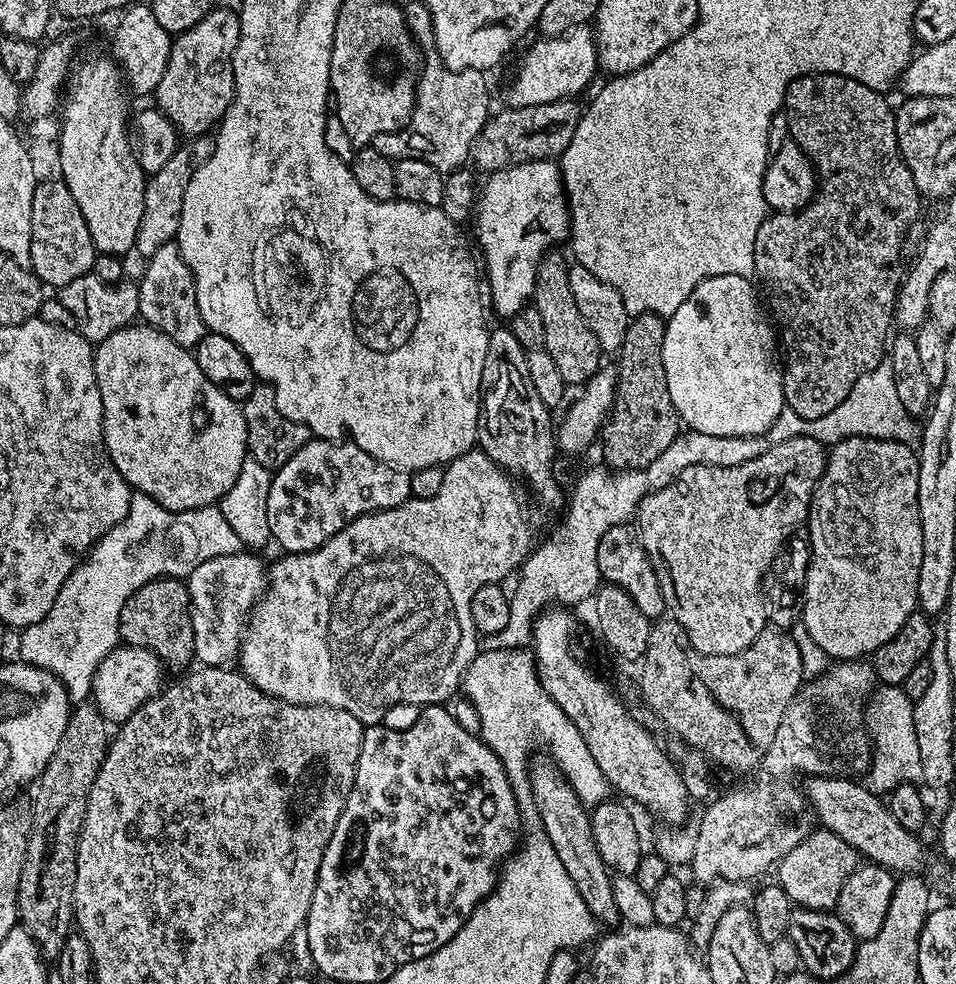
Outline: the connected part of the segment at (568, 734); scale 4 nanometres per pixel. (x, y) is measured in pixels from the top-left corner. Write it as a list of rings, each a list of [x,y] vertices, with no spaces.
[[[507,648],[506,650],[477,651],[475,658],[468,664],[464,671],[462,692],[468,695],[470,703],[476,707],[476,716],[480,719],[478,735],[485,744],[498,754],[502,766],[508,775],[508,781],[512,783],[512,789],[516,795],[520,810],[525,821],[537,819],[536,810],[532,803],[532,791],[528,781],[528,761],[533,755],[536,740],[545,740],[548,743],[547,755],[562,770],[562,774],[570,782],[570,786],[578,794],[578,798],[585,806],[595,806],[604,803],[610,796],[610,785],[606,774],[602,774],[602,766],[594,762],[594,754],[590,754],[590,746],[582,738],[578,726],[566,718],[562,706],[554,702],[554,698],[545,690],[540,681],[540,674],[536,671],[536,657],[531,651],[523,648]]]

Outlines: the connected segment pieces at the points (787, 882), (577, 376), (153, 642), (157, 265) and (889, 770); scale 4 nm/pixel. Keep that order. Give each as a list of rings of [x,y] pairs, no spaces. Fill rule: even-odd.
[[[814,830],[805,838],[805,840],[798,842],[798,846],[794,846],[794,850],[790,850],[790,854],[786,854],[780,859],[778,865],[778,871],[780,871],[778,883],[784,887],[786,894],[792,900],[793,905],[802,908],[828,910],[838,902],[846,878],[850,878],[850,874],[857,866],[857,852],[854,851],[841,836],[827,830]]]
[[[549,250],[536,271],[536,289],[532,291],[531,303],[538,310],[538,314],[542,314],[546,329],[543,347],[550,354],[550,358],[554,358],[565,385],[583,386],[595,372],[600,371],[602,353],[598,338],[594,338],[594,330],[590,330],[590,326],[586,326],[586,318],[578,314],[578,302],[574,302],[574,294],[570,290],[569,267],[569,261],[564,261],[560,250]]]
[[[165,578],[146,582],[130,598],[126,598],[126,606],[122,606],[120,615],[120,639],[125,645],[133,648],[149,648],[168,667],[187,669],[188,663],[193,663],[196,651],[194,650],[194,630],[192,619],[188,613],[188,585],[180,578]]]
[[[173,242],[162,246],[153,256],[147,257],[144,268],[144,277],[138,280],[140,293],[139,319],[147,327],[156,328],[166,334],[178,346],[192,350],[206,334],[204,319],[198,310],[196,297],[196,280],[192,277],[190,266],[182,258],[179,244]]]
[[[881,685],[865,707],[865,727],[872,739],[872,764],[867,773],[869,787],[878,794],[887,794],[902,784],[923,781],[922,762],[913,718],[913,701],[901,685]]]

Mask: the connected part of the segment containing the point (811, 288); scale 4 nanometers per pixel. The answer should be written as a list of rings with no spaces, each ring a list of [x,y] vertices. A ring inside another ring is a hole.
[[[809,72],[807,76],[791,80],[784,95],[782,111],[789,119],[789,137],[812,159],[818,187],[812,201],[797,212],[772,212],[764,217],[762,226],[758,226],[758,238],[754,238],[754,266],[756,267],[754,276],[762,288],[762,283],[764,283],[765,290],[769,292],[768,300],[766,296],[766,304],[779,328],[778,340],[782,345],[783,359],[784,356],[788,359],[788,365],[785,363],[782,368],[786,408],[802,420],[817,420],[830,414],[830,410],[834,410],[834,406],[838,406],[838,402],[842,402],[846,394],[854,390],[854,382],[858,382],[862,374],[870,374],[870,370],[878,367],[885,359],[886,345],[893,331],[891,328],[894,328],[896,294],[900,291],[902,279],[900,255],[904,252],[904,239],[907,238],[912,223],[920,216],[922,197],[914,186],[914,178],[910,170],[904,165],[904,160],[900,156],[900,147],[896,137],[896,113],[893,105],[888,105],[883,100],[884,98],[881,93],[874,91],[870,86],[849,76],[839,76],[833,72]]]

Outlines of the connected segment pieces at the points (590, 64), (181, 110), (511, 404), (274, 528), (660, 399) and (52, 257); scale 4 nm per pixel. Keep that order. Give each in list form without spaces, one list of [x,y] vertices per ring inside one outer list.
[[[591,27],[571,28],[567,36],[549,36],[537,41],[525,54],[508,88],[507,103],[511,107],[538,106],[540,103],[579,97],[579,92],[591,82],[592,75],[598,72],[596,37]]]
[[[219,8],[209,12],[206,18],[202,18],[202,22],[198,22],[190,30],[179,33],[173,39],[166,74],[162,74],[162,82],[158,82],[154,93],[155,103],[160,111],[183,135],[185,132],[188,136],[200,136],[211,128],[213,131],[224,119],[228,107],[234,103],[236,79],[232,73],[232,55],[240,41],[240,18],[235,11],[227,12],[226,9]]]
[[[493,327],[488,333],[486,346],[486,366],[482,370],[484,383],[480,397],[480,431],[478,433],[479,451],[485,452],[499,468],[509,474],[521,472],[528,488],[536,496],[541,496],[546,503],[552,504],[560,496],[560,484],[552,473],[552,459],[558,456],[558,440],[554,435],[554,420],[550,417],[550,409],[538,398],[538,390],[534,390],[534,382],[530,382],[528,369],[528,352],[514,338],[511,327]]]
[[[309,440],[286,466],[275,469],[270,498],[266,498],[266,514],[270,522],[272,540],[284,547],[285,553],[312,552],[320,548],[331,536],[339,532],[359,516],[381,512],[383,508],[396,508],[412,496],[412,478],[405,469],[383,464],[378,458],[366,454],[357,444],[338,440]]]
[[[643,312],[637,316],[631,317],[626,330],[626,338],[622,342],[618,353],[620,361],[614,364],[616,374],[616,397],[612,403],[611,413],[602,429],[602,444],[604,440],[604,460],[603,463],[612,470],[627,470],[629,468],[645,468],[650,462],[654,462],[654,458],[658,458],[658,454],[662,454],[662,450],[666,450],[666,446],[670,446],[670,442],[674,442],[674,438],[680,435],[682,431],[682,421],[680,416],[674,410],[674,402],[670,402],[670,386],[666,386],[666,366],[662,366],[662,342],[666,338],[666,320],[665,317],[654,314],[653,312]]]
[[[41,179],[34,190],[30,242],[31,269],[41,284],[52,290],[66,286],[66,282],[74,282],[74,278],[89,275],[96,267],[98,255],[86,226],[86,218],[82,218],[82,210],[78,210],[78,202],[74,202],[74,194],[70,194],[63,179],[55,179]]]

